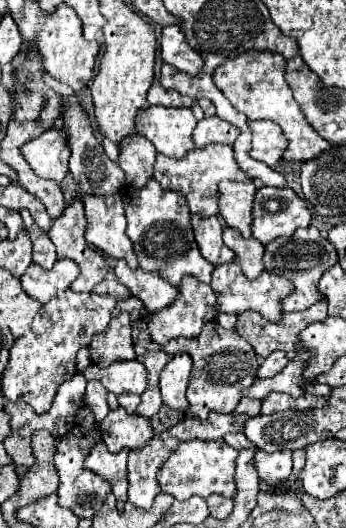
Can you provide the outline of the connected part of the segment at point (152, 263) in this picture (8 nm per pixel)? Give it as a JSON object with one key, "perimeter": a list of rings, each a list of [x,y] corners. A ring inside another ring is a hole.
{"perimeter":[[[151,180],[141,190],[125,188],[121,196],[125,202],[127,236],[133,242],[141,270],[161,274],[161,278],[165,278],[175,288],[181,286],[183,276],[193,276],[205,284],[211,282],[211,272],[215,266],[207,262],[199,252],[191,228],[191,214],[183,194],[163,190],[157,180]]]}

